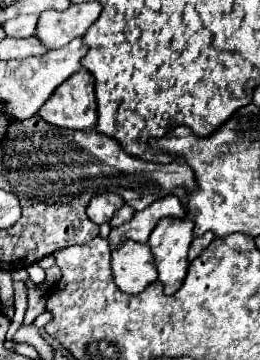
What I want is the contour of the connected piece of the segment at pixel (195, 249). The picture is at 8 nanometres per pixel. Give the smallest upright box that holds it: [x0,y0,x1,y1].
[189,232,215,260]

